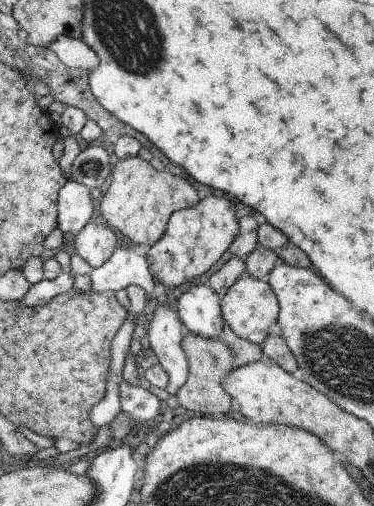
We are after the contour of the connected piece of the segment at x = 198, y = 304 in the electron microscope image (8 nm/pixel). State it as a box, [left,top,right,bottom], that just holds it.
[176,284,222,338]

